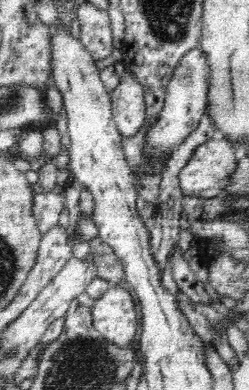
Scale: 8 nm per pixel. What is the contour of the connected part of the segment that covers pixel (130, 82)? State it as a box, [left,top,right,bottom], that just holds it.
[110,68,146,137]

